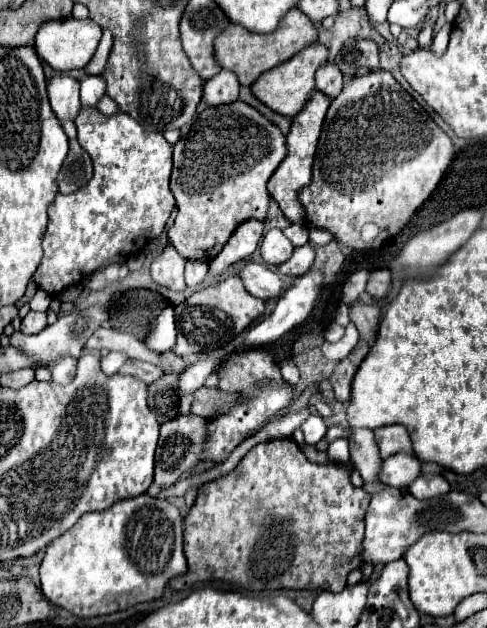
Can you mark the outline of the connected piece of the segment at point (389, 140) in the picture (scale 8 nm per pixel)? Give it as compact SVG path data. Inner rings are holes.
M369 71L363 77L355 77L343 85L343 91L329 105L317 143L311 183L299 193L307 227L327 229L343 245L353 249L377 249L411 221L413 213L445 175L453 157L455 147L451 139L437 127L423 107L411 99L389 71ZM367 225L377 229L377 235L369 241L363 237L363 229Z

